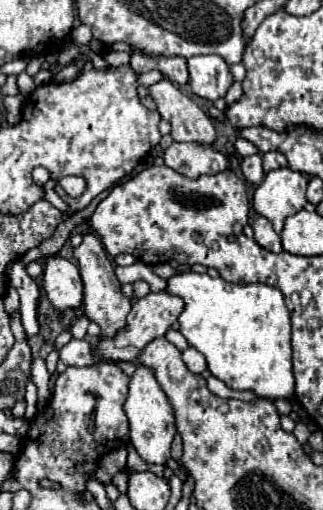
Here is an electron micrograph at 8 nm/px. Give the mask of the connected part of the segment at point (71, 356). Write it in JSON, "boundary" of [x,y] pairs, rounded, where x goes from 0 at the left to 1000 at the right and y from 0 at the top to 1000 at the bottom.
{"boundary":[[[223,663],[192,686],[186,686],[186,706],[204,718],[291,718],[291,682],[266,667],[235,667]]]}

